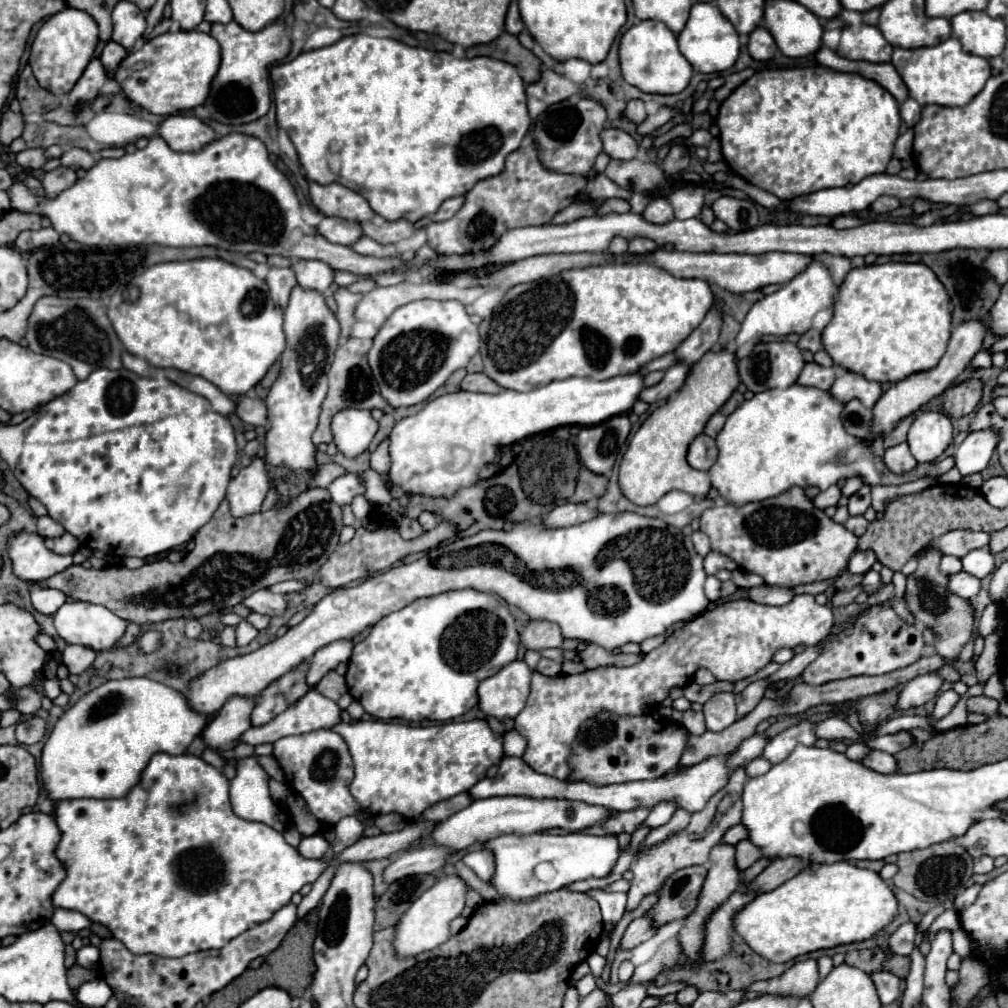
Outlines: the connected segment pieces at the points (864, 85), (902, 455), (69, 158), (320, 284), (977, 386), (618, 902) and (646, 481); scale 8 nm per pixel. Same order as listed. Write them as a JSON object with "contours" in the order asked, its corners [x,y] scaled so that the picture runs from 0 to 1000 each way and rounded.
{"contours":[[[[817,64],[798,68],[758,68],[726,90],[710,118],[720,164],[742,182],[782,199],[813,188],[847,184],[857,176],[877,172],[893,132],[889,98],[871,82],[849,72],[833,72]]],[[[893,439],[891,443],[883,443],[879,445],[879,451],[877,451],[877,459],[879,463],[889,469],[889,471],[895,471],[895,469],[901,469],[909,463],[909,455],[905,453],[903,445],[899,439]]],[[[67,148],[62,156],[60,156],[62,164],[69,166],[69,168],[75,168],[75,166],[81,166],[81,168],[91,168],[95,164],[95,158],[91,156],[91,152],[87,152],[85,148]]],[[[296,257],[290,261],[290,265],[294,269],[296,283],[300,283],[300,285],[323,289],[331,281],[331,267],[325,261]]],[[[964,376],[964,378],[958,378],[948,384],[938,386],[938,390],[935,392],[935,400],[937,400],[937,406],[944,414],[950,416],[950,414],[964,410],[966,404],[970,402],[972,394],[974,394],[974,380]]],[[[587,882],[583,886],[595,896],[601,922],[607,924],[611,916],[617,912],[617,908],[621,906],[621,886],[603,886],[597,882]]],[[[718,346],[712,350],[704,348],[692,360],[688,360],[679,384],[665,392],[657,404],[649,406],[625,436],[613,469],[617,491],[621,491],[631,501],[649,501],[657,491],[669,485],[679,487],[690,495],[700,493],[704,487],[704,475],[698,467],[690,467],[681,459],[681,445],[687,436],[696,430],[700,418],[716,404],[716,400],[720,400],[730,384],[732,370],[726,350]]]]}

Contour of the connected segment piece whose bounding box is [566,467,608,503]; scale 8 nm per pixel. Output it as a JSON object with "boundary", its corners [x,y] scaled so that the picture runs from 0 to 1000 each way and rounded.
{"boundary":[[[577,463],[575,465],[575,475],[573,475],[573,481],[571,481],[571,489],[565,495],[562,495],[562,497],[581,499],[581,497],[593,495],[599,489],[601,479],[603,479],[603,475],[599,471],[591,471],[585,465]]]}

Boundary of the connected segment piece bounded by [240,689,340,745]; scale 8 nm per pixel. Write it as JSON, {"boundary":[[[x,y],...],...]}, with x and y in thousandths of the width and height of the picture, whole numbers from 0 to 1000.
{"boundary":[[[308,684],[300,693],[292,695],[286,699],[284,705],[280,705],[278,709],[274,709],[268,717],[258,719],[258,721],[248,721],[246,725],[240,727],[238,735],[246,737],[246,739],[258,739],[258,737],[272,737],[278,731],[286,731],[286,729],[296,729],[296,727],[306,727],[312,723],[327,723],[331,717],[337,715],[337,701],[333,699],[333,695],[323,693],[319,688],[315,688],[313,684]]]}

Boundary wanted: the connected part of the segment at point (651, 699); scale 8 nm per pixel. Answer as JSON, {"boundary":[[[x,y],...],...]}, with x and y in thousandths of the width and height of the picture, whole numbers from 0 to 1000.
{"boundary":[[[790,590],[782,600],[776,600],[776,602],[754,600],[742,594],[722,596],[720,600],[714,600],[708,606],[692,610],[688,618],[685,616],[685,618],[675,620],[655,642],[647,644],[631,660],[593,662],[593,664],[585,664],[573,670],[554,670],[554,672],[540,672],[534,666],[530,666],[528,686],[522,695],[522,701],[510,713],[512,717],[510,721],[524,733],[524,741],[518,753],[534,767],[563,775],[567,771],[567,761],[563,759],[565,749],[567,749],[567,737],[573,731],[573,723],[579,715],[591,711],[597,705],[607,705],[615,711],[631,711],[631,709],[647,707],[647,703],[651,703],[665,689],[667,684],[681,682],[692,664],[702,664],[712,676],[732,676],[732,674],[744,672],[750,666],[758,664],[766,656],[772,644],[804,640],[804,638],[812,638],[812,634],[817,634],[823,622],[827,620],[823,606],[825,606],[823,602],[812,600],[806,590]]]}

